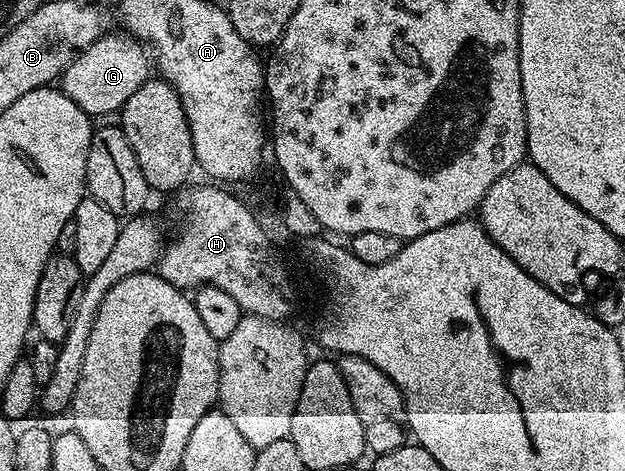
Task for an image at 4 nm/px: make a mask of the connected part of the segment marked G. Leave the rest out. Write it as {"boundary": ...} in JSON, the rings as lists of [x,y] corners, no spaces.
{"boundary":[[[105,34],[84,52],[79,52],[70,66],[66,66],[64,75],[58,81],[60,91],[89,118],[120,110],[126,98],[130,98],[130,94],[138,90],[138,86],[150,79],[150,56],[145,45],[127,34],[119,35]]]}

